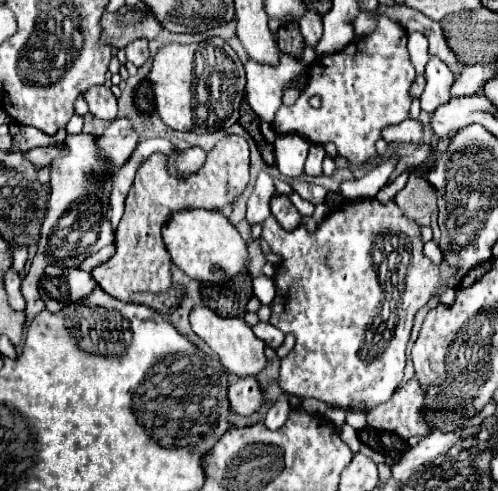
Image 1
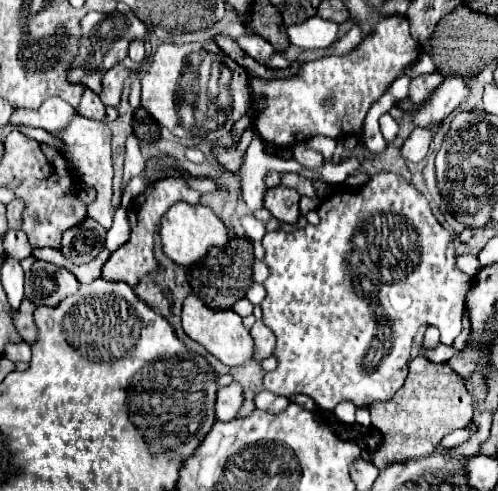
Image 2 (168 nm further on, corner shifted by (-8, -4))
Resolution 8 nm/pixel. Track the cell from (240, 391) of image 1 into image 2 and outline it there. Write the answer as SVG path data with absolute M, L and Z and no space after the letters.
M232 382L230 386L222 386L218 390L216 398L216 418L218 420L234 420L238 416L238 410L244 404L244 392L240 384Z

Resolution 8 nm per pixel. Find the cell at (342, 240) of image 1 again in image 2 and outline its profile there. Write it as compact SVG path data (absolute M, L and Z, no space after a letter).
M376 174L362 190L354 190L354 192L348 190L348 192L338 192L338 194L330 196L326 202L322 202L322 206L318 208L318 214L320 214L320 224L318 226L306 224L306 226L300 226L300 228L292 228L290 232L274 230L274 232L266 232L266 236L262 240L264 250L266 250L264 262L270 268L270 276L264 282L264 288L266 288L268 296L262 302L262 312L264 312L262 320L276 334L276 340L278 340L276 342L276 350L274 350L274 356L278 358L278 368L264 376L264 388L274 392L274 394L280 394L280 396L306 394L324 410L334 410L334 406L344 402L344 400L354 402L358 408L368 408L372 402L390 400L402 388L402 384L404 384L404 380L408 376L410 346L412 346L412 340L414 340L416 332L420 330L420 326L438 322L440 332L444 332L444 344L452 344L454 342L454 338L458 336L458 332L462 328L462 308L464 308L466 292L472 286L472 278L456 268L454 240L452 240L450 232L444 230L438 224L438 220L434 218L428 200L410 182L406 182L404 178L400 178L396 174Z

